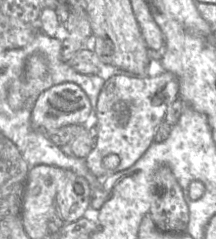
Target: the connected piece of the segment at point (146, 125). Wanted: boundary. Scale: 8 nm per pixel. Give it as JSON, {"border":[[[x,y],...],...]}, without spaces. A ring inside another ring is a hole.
{"border":[[[162,71],[154,76],[133,76],[123,72],[116,72],[111,75],[103,84],[98,96],[96,110],[90,124],[96,128],[95,146],[86,158],[86,165],[89,171],[98,179],[103,179],[110,174],[123,171],[131,167],[149,148],[154,141],[156,131],[164,121],[169,106],[179,96],[179,84],[177,77],[169,72]],[[110,154],[120,157],[120,163],[113,169],[106,169],[102,160]]]}

